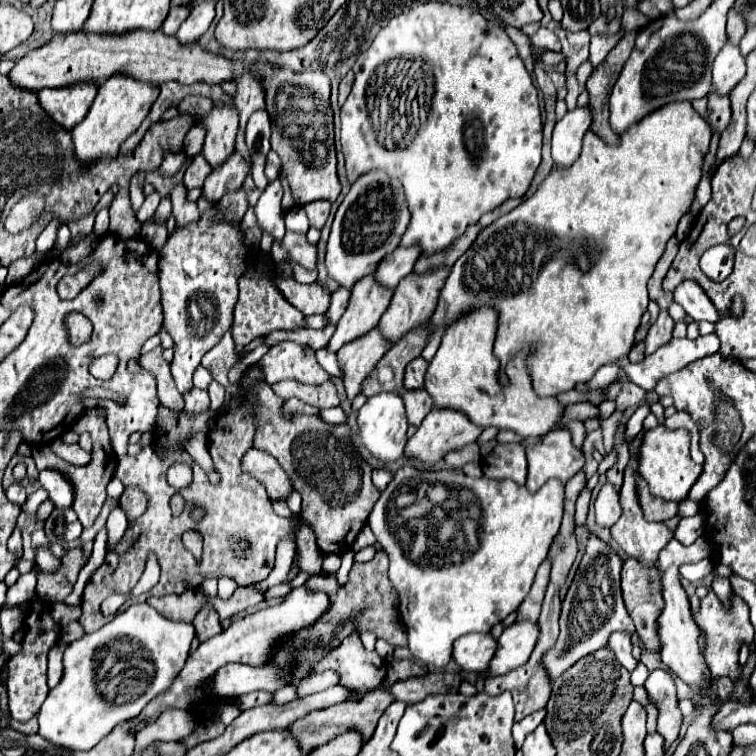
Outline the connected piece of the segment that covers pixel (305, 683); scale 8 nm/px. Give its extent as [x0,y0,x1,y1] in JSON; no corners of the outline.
[296,670,340,698]

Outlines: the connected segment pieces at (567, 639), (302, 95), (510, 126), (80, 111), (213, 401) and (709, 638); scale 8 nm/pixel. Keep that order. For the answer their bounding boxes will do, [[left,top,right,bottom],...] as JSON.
[[544,534,634,680],[256,64,340,210],[340,2,542,254],[38,84,98,130],[206,382,224,410],[694,592,754,682]]

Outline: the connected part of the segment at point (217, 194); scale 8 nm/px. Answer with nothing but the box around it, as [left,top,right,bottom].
[202,154,250,204]

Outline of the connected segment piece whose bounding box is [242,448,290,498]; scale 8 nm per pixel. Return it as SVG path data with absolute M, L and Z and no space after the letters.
M250 448L242 456L242 470L246 474L254 476L256 480L260 480L266 486L266 490L270 490L272 498L286 498L288 496L290 480L274 456L266 454L262 450Z

